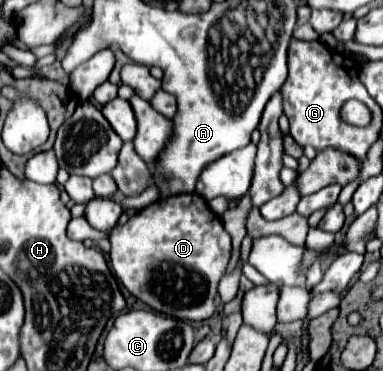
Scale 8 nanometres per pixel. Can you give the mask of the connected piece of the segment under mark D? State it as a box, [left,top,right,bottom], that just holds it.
[109,193,231,321]

